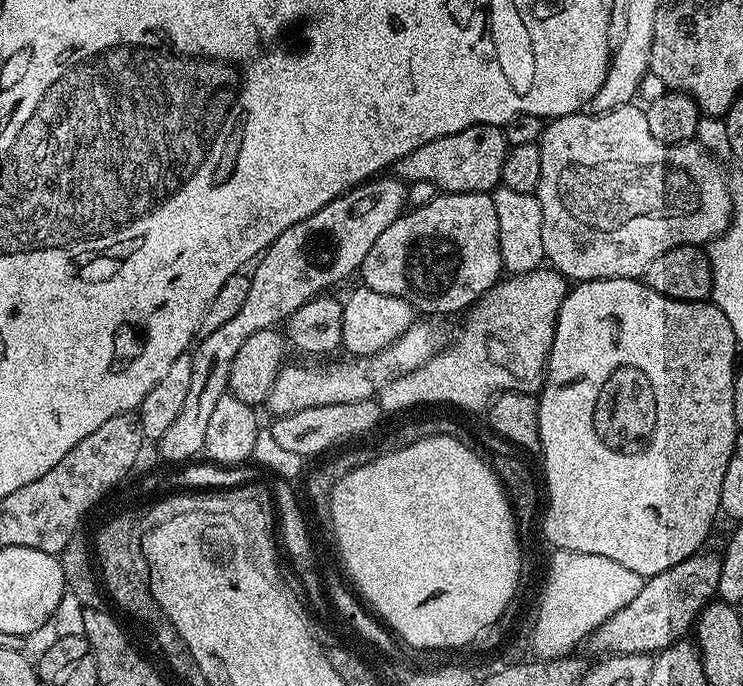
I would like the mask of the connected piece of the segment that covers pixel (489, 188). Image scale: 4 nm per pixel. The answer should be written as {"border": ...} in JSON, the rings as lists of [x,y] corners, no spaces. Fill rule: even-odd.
{"border":[[[475,124],[466,130],[458,130],[458,134],[434,138],[434,142],[426,142],[426,146],[410,150],[410,154],[406,154],[406,158],[402,158],[394,166],[394,172],[405,182],[425,180],[441,193],[491,193],[500,184],[502,164],[506,162],[509,147],[501,125]]]}

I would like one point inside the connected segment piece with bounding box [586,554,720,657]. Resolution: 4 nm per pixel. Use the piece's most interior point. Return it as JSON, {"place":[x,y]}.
{"place":[669,604]}

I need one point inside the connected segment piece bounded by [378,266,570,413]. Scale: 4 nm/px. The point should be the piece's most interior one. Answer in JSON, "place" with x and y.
{"place":[503,347]}

